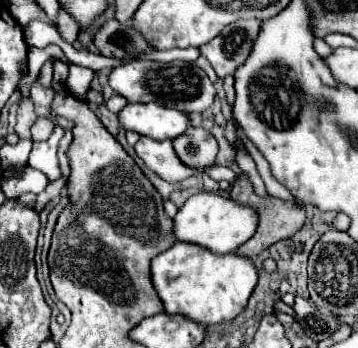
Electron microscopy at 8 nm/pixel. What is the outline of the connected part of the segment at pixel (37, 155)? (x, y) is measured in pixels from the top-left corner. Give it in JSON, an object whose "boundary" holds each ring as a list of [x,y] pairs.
{"boundary":[[[55,125],[51,137],[47,141],[33,141],[33,151],[29,155],[29,165],[43,171],[49,181],[57,179],[61,175],[59,171],[59,161],[57,161],[57,145],[59,139],[63,137],[63,129],[59,125]]]}

